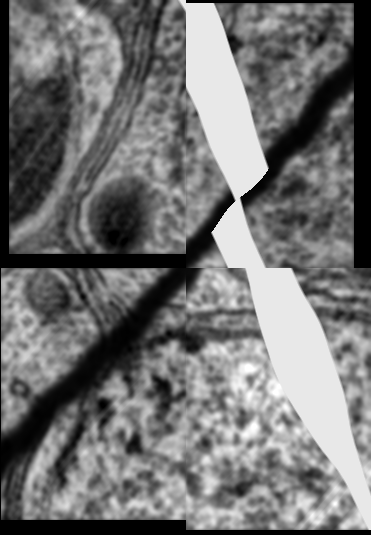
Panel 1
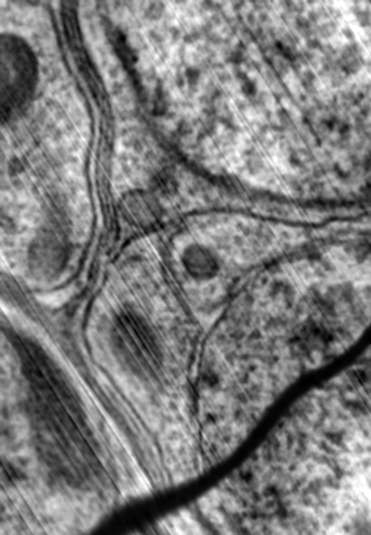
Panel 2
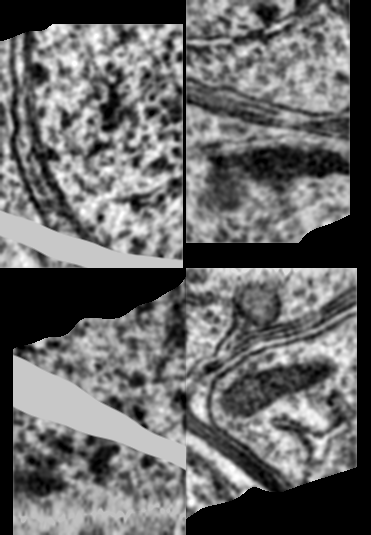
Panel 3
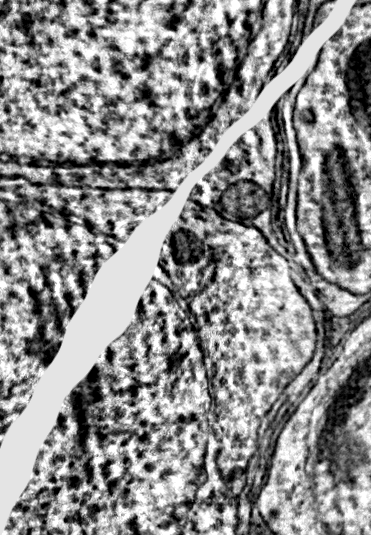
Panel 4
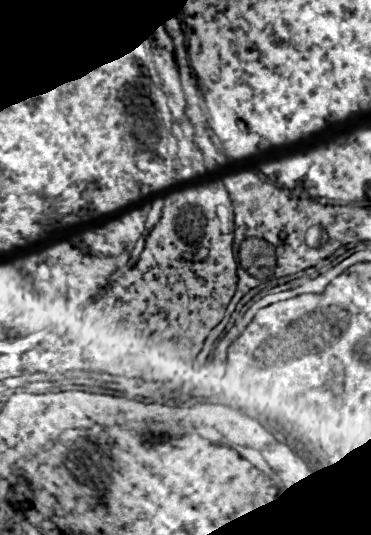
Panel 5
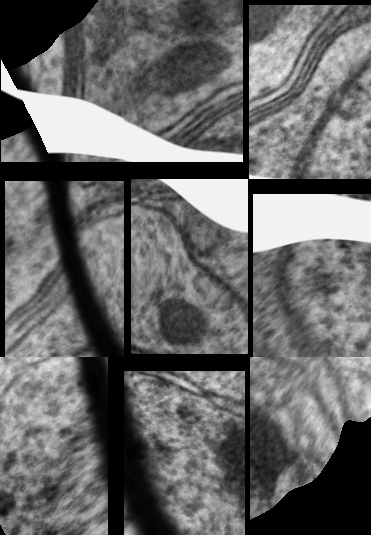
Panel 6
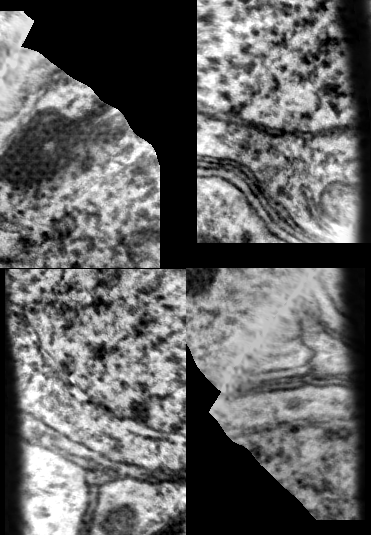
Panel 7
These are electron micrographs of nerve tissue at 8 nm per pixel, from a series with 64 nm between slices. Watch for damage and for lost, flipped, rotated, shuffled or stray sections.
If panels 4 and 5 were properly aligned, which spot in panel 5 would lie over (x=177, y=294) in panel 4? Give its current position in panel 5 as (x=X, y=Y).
(x=147, y=235)

